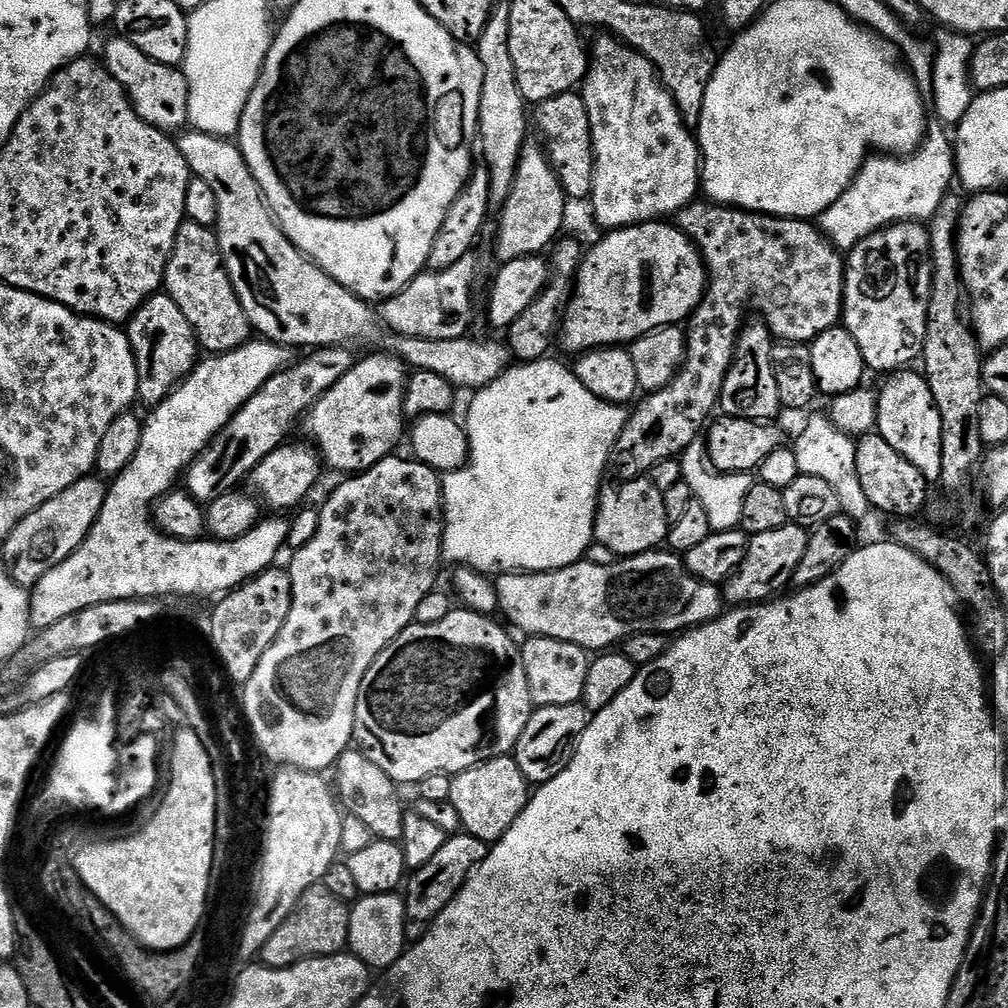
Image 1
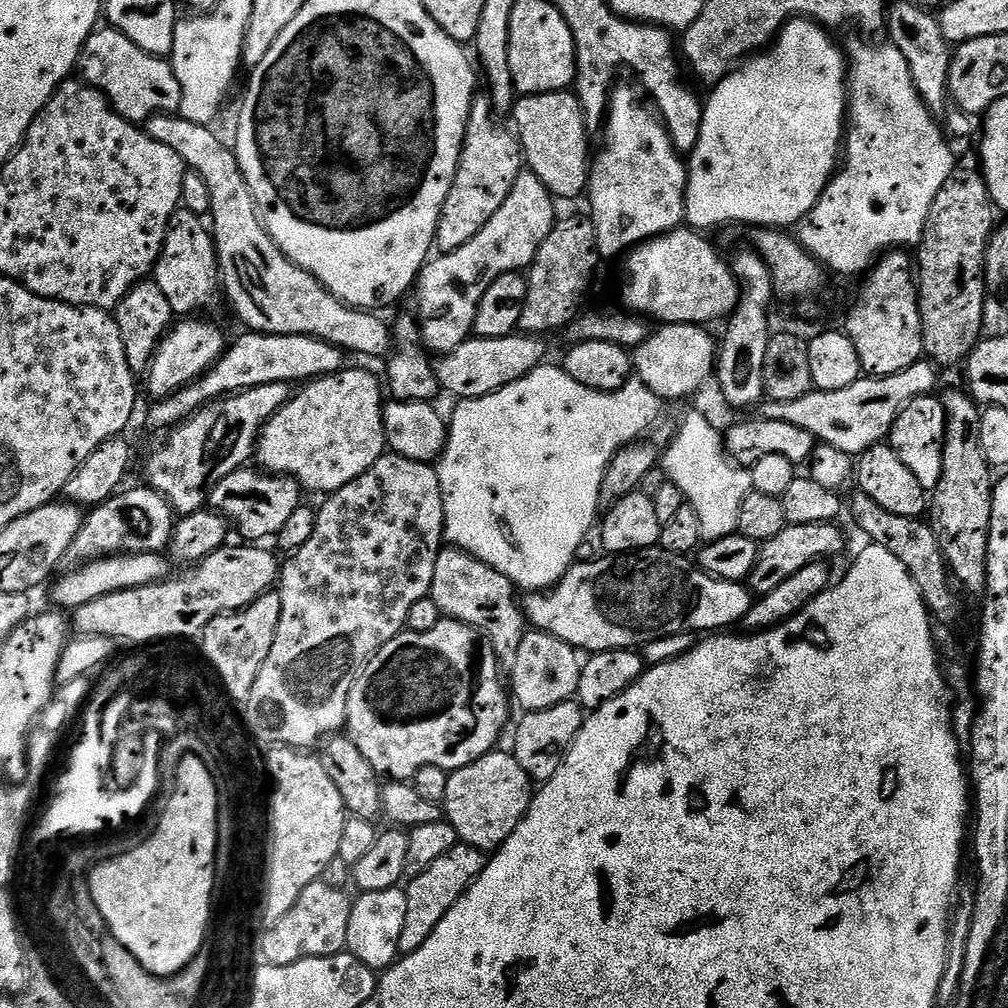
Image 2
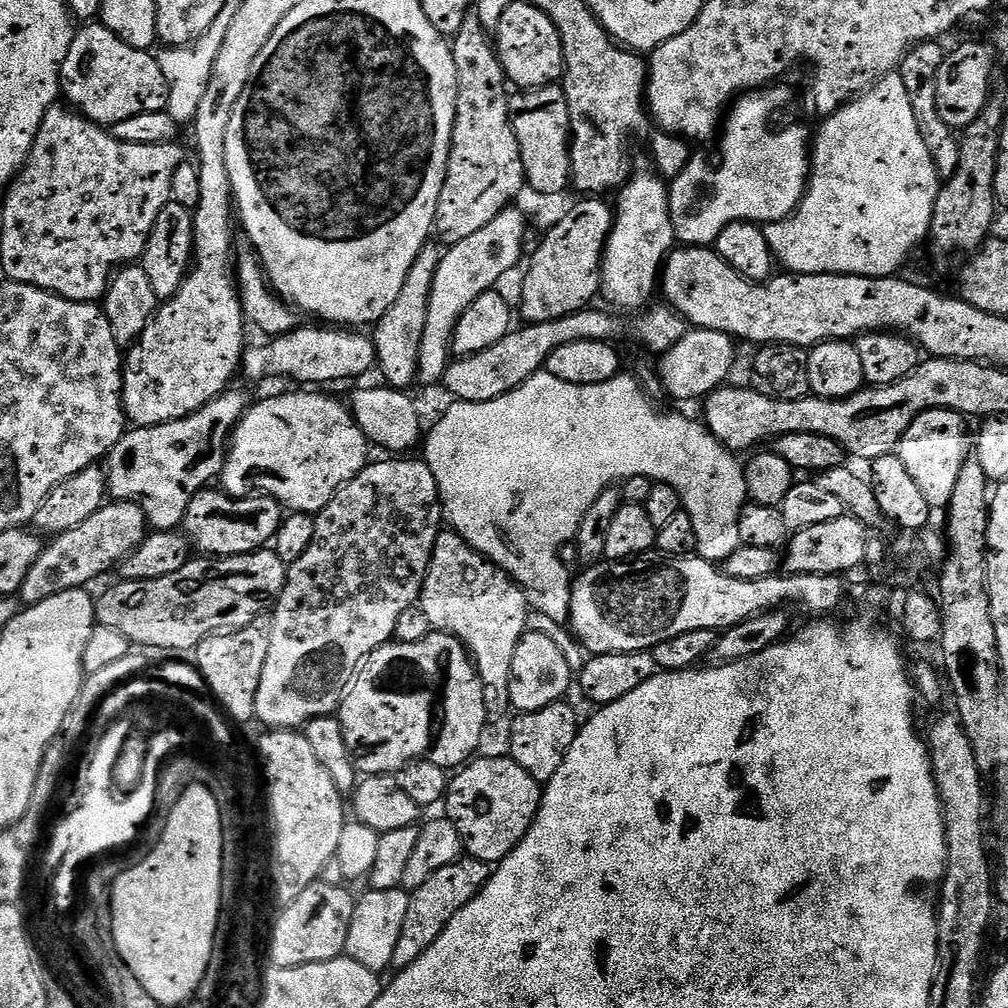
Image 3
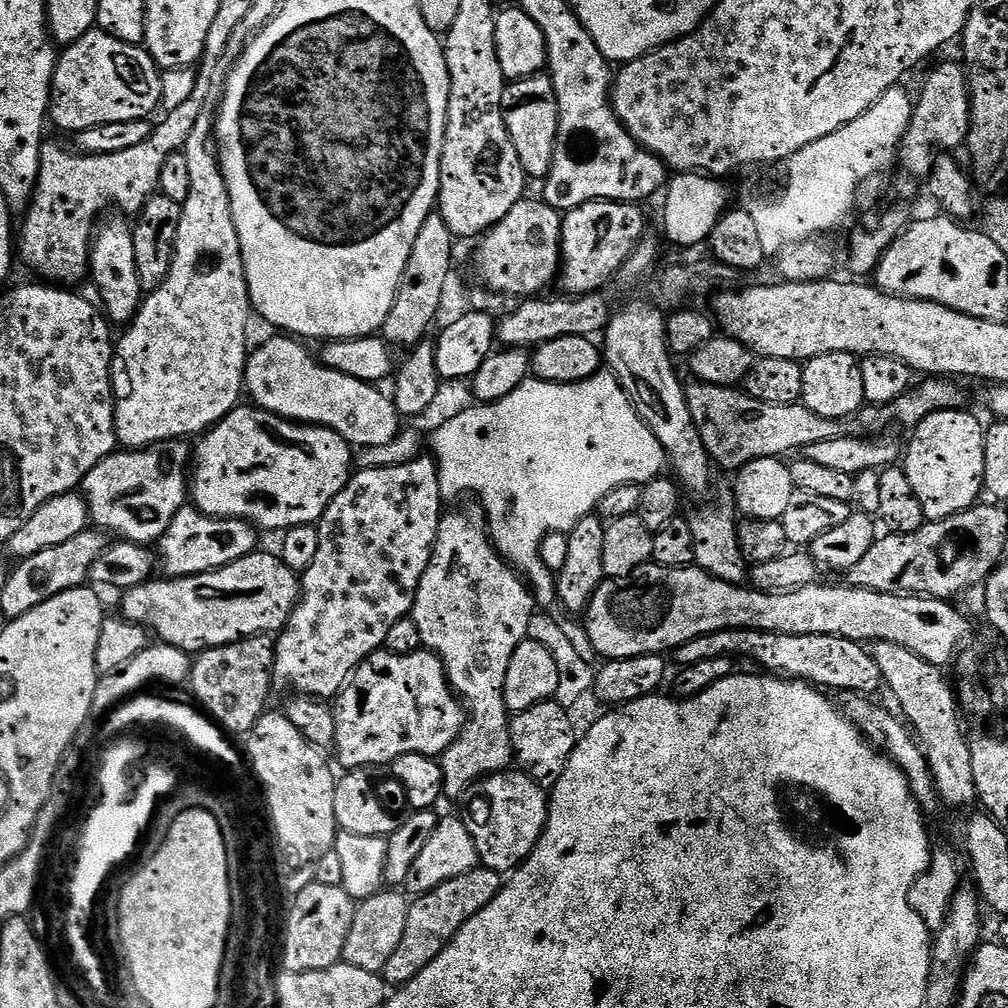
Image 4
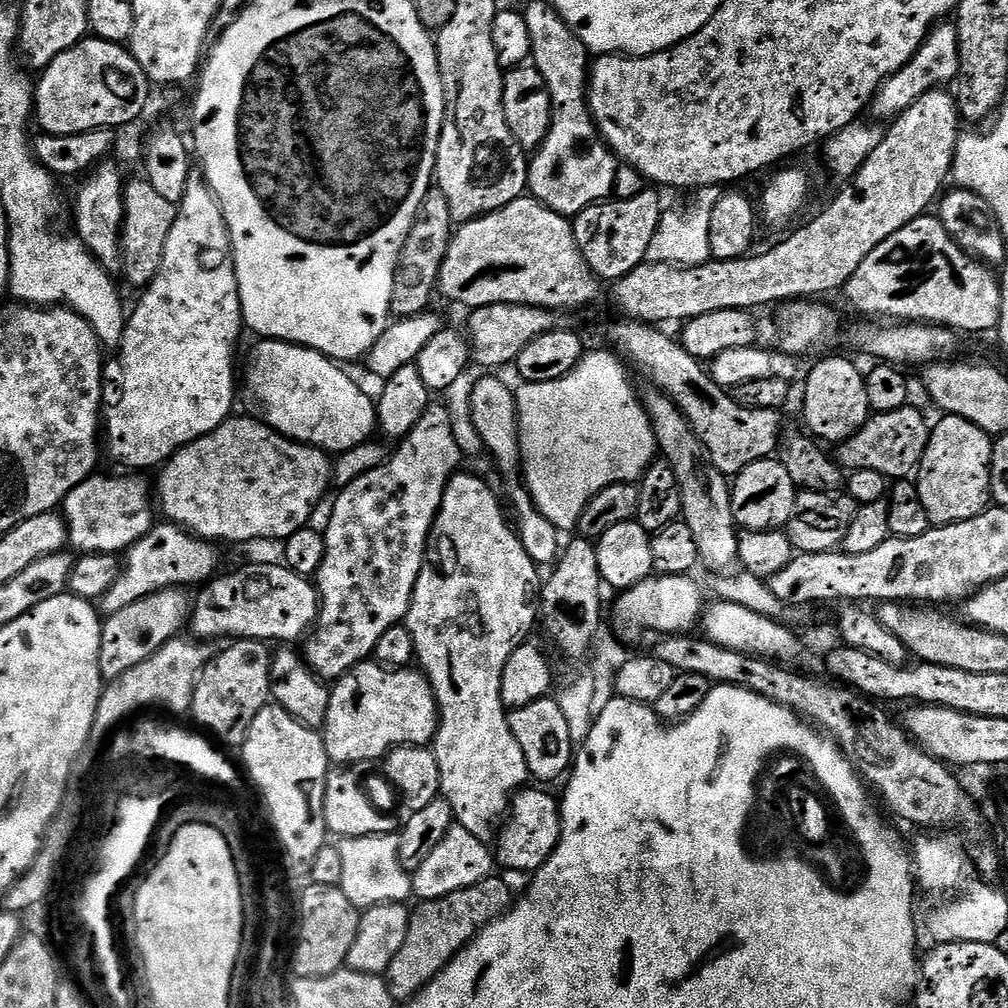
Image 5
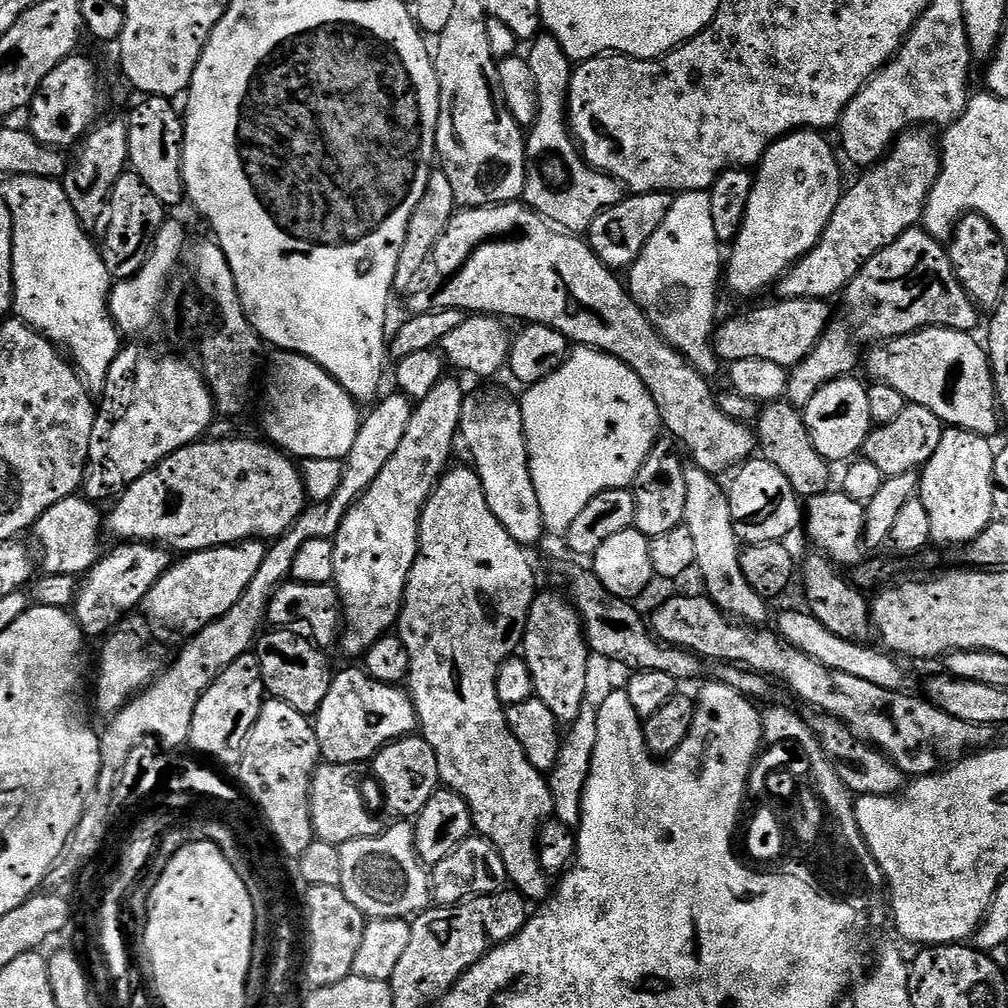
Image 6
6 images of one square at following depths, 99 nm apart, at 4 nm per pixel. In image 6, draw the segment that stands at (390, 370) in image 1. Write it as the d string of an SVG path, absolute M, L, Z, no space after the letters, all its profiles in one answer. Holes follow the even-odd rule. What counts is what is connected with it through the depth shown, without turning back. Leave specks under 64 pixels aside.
M201 439L195 444L188 444L182 449L178 449L176 453L170 454L155 467L148 472L142 474L137 480L131 481L125 487L124 491L119 494L118 499L112 505L112 513L107 513L106 528L113 532L114 535L120 536L124 542L147 542L149 544L159 544L167 546L169 549L175 550L177 553L187 554L189 552L201 552L207 548L217 548L219 544L238 544L242 540L261 539L265 542L271 542L277 536L287 532L291 528L292 523L301 516L306 510L306 493L304 491L304 478L301 469L298 467L297 461L293 457L283 453L279 448L271 443L260 440L208 440Z

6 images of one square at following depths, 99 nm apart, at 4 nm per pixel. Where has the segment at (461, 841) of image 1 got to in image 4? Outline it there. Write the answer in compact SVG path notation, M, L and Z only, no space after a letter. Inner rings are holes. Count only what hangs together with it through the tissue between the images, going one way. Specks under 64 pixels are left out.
M481 866L458 878L450 878L450 882L442 882L442 886L415 897L408 905L402 942L398 942L398 950L394 950L390 962L386 962L384 967L382 975L385 985L403 986L426 970L426 966L430 966L430 962L434 962L434 958L446 950L454 934L458 934L458 930L462 930L462 926L470 922L478 910L486 907L500 893L501 887L501 873Z

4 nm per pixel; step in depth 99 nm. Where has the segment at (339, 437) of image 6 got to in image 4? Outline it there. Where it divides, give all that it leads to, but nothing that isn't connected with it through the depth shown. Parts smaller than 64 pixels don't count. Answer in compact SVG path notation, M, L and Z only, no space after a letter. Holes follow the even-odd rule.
M276 334L273 340L260 344L248 353L248 363L244 365L244 386L247 395L252 395L251 403L264 412L273 412L284 420L294 420L297 424L317 424L338 433L353 449L374 448L383 450L400 432L402 417L393 403L391 395L375 384L367 384L358 378L350 378L338 370L328 368L316 360L303 348L299 339L288 334Z

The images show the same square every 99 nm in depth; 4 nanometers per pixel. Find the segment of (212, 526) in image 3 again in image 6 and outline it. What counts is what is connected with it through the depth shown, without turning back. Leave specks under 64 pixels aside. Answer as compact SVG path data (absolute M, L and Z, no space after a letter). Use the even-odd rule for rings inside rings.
M120 542L113 552L105 551L101 555L100 561L88 572L84 573L79 581L76 598L74 601L74 615L76 624L84 632L85 637L92 636L105 637L117 627L116 624L132 607L143 605L146 594L150 594L150 586L162 578L162 574L170 567L170 555L167 547L159 544L149 544L147 542Z

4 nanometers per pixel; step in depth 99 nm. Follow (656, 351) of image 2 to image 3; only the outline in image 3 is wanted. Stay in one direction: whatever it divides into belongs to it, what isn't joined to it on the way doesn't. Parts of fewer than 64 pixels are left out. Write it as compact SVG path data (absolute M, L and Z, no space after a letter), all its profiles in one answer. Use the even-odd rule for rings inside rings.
M692 328L669 352L659 357L658 375L666 393L676 400L696 400L707 398L711 392L725 383L724 380L732 372L736 364L736 348L733 337L722 334L718 330Z

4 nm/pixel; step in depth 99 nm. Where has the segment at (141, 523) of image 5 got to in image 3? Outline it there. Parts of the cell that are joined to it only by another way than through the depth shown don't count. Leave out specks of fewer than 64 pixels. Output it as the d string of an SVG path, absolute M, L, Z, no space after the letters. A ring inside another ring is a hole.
M229 390L223 392L218 398L214 398L206 406L202 406L192 416L187 416L181 420L175 420L174 422L166 422L165 424L159 424L153 428L137 428L133 427L131 430L125 431L123 438L112 447L112 451L108 453L106 457L106 475L108 477L108 494L113 501L128 500L131 504L136 504L144 512L145 518L148 520L149 525L156 530L176 530L184 523L184 515L186 510L190 506L190 502L198 493L205 491L209 487L208 484L211 480L215 481L219 477L220 473L224 470L224 462L228 459L228 450L230 447L230 433L237 428L240 424L241 417L250 407L250 400L247 400L240 392L235 390Z

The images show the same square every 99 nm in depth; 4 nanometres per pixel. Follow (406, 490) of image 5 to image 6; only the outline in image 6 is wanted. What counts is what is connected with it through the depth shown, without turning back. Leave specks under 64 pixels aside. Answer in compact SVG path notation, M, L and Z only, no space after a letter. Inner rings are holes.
M441 378L434 390L430 390L430 394L426 394L426 398L419 400L413 407L410 426L406 426L406 434L398 450L394 450L390 462L382 466L382 474L378 474L378 478L374 478L374 482L370 482L365 492L348 508L336 535L331 539L334 546L332 579L340 593L343 628L338 648L348 656L363 657L370 646L378 642L378 638L389 635L397 627L408 575L420 553L420 515L440 477L449 471L452 443L457 443L460 431L459 415L462 414L465 392L459 379L448 379Z

